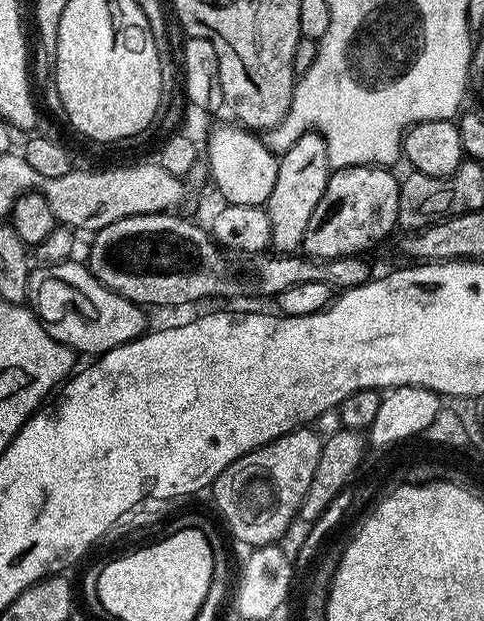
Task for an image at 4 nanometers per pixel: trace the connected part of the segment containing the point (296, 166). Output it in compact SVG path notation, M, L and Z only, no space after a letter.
M315 131L302 134L290 148L279 154L278 179L274 179L274 191L270 191L266 202L272 228L270 245L277 254L292 255L303 246L310 215L314 215L322 191L326 191L329 176L328 148Z

